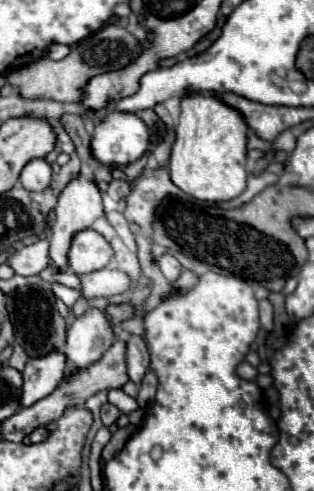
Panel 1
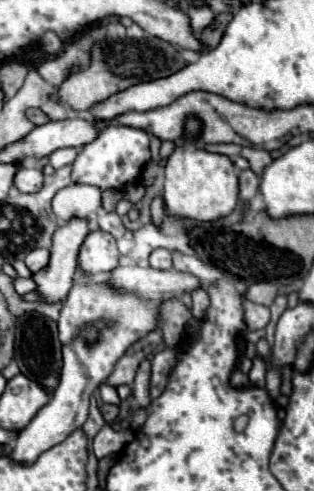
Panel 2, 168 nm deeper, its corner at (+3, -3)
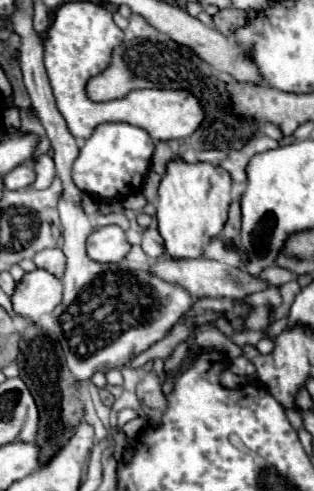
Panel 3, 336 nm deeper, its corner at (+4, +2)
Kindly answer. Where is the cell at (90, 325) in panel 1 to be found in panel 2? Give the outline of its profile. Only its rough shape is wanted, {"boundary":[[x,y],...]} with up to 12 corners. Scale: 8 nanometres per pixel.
{"boundary":[[78,271],[58,389],[8,457],[32,465],[88,419],[94,389],[154,331],[158,303]]}

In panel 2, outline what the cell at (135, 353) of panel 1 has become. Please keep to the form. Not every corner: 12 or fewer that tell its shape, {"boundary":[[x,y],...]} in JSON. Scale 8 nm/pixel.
{"boundary":[[142,361],[132,393],[134,403],[148,407],[150,361]]}

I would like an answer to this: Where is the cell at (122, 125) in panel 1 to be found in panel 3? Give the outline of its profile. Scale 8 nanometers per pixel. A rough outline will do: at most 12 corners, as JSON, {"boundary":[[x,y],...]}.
{"boundary":[[99,124],[73,182],[99,200],[141,190],[155,144],[143,128]]}

